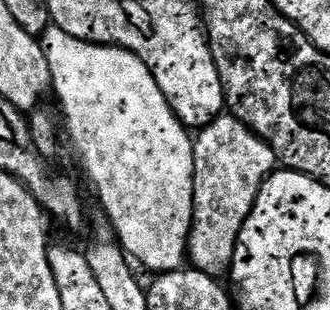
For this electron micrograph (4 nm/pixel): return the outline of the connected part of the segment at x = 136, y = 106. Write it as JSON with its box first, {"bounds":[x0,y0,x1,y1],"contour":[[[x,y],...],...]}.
{"bounds":[41,26,195,274],"contour":[[[54,26],[47,29],[41,37],[43,53],[49,62],[51,74],[51,86],[53,96],[59,99],[59,108],[63,111],[62,127],[65,129],[65,136],[71,139],[75,152],[79,155],[79,164],[83,167],[85,175],[91,179],[95,187],[95,196],[103,207],[106,223],[111,225],[111,231],[115,233],[116,240],[123,246],[124,252],[132,261],[144,264],[151,271],[151,274],[162,274],[164,272],[178,272],[180,268],[188,263],[187,239],[191,233],[191,219],[193,218],[193,206],[195,205],[195,141],[192,133],[184,128],[183,123],[173,114],[165,94],[161,94],[161,86],[153,78],[149,66],[137,58],[135,52],[128,48],[120,48],[118,44],[97,44],[90,40],[78,40],[73,34],[65,34],[65,30]]]}

